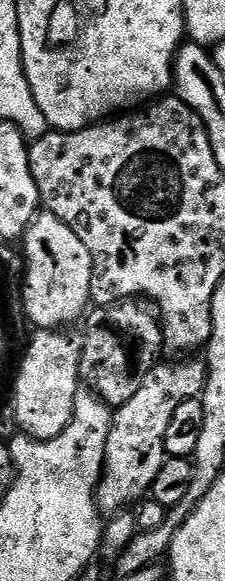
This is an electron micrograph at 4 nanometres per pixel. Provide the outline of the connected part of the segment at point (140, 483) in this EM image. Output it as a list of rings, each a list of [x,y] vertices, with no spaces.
[[[202,359],[183,361],[186,361],[183,365],[174,361],[167,365],[155,364],[144,383],[140,383],[140,391],[136,391],[128,403],[117,406],[110,423],[102,481],[98,484],[98,507],[103,514],[113,515],[125,510],[149,494],[156,474],[167,459],[164,435],[172,414],[180,403],[193,397],[201,398],[202,389],[206,386],[206,362]]]

